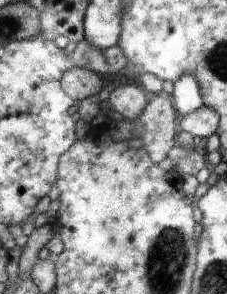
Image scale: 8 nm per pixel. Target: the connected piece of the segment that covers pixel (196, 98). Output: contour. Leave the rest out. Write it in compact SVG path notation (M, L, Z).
M186 73L178 81L173 82L173 93L170 94L178 118L182 118L204 104L201 83L194 73Z

